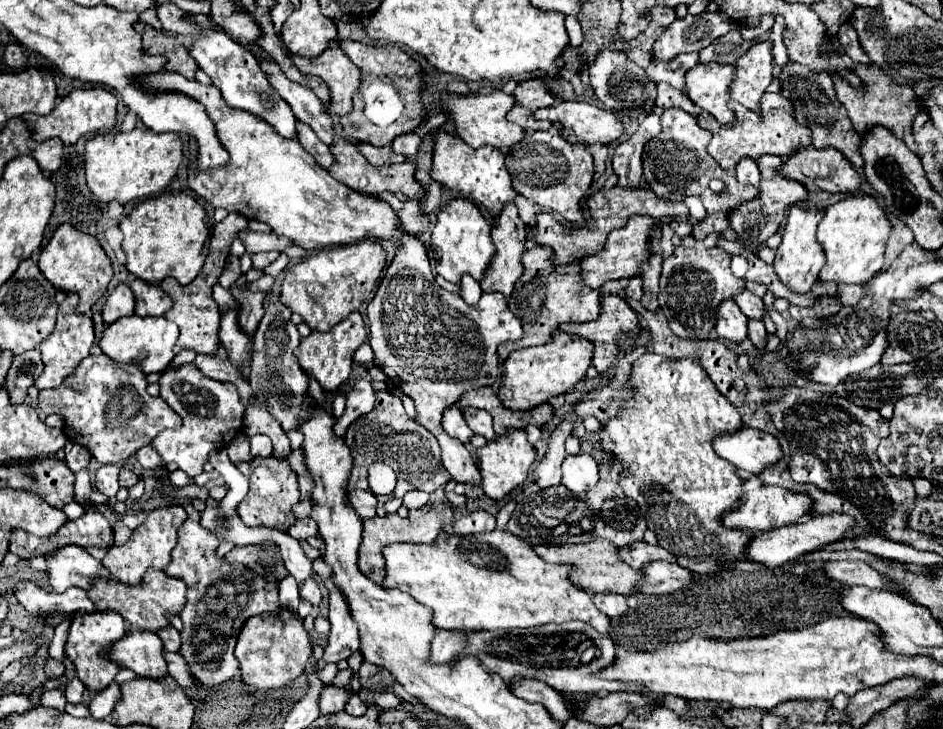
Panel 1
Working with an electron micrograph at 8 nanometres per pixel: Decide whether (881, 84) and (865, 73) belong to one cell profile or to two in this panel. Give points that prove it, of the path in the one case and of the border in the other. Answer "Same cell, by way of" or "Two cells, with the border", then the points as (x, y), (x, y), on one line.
Same cell, by way of (875, 77)

